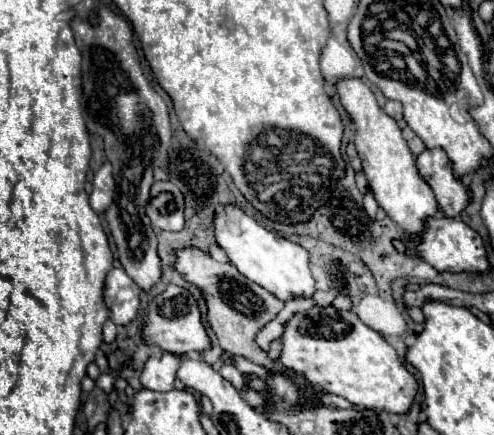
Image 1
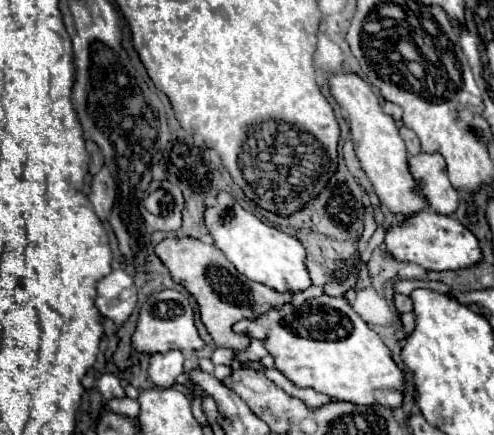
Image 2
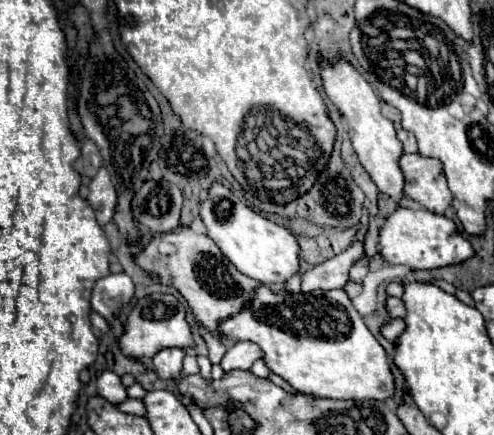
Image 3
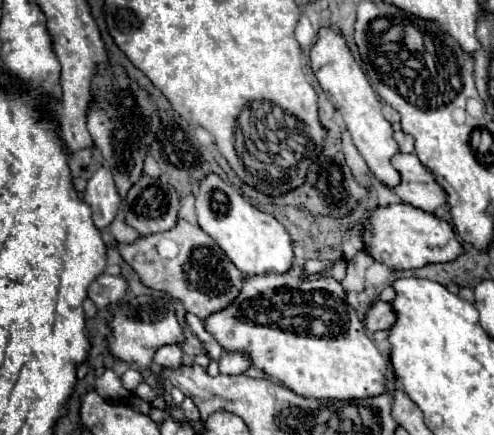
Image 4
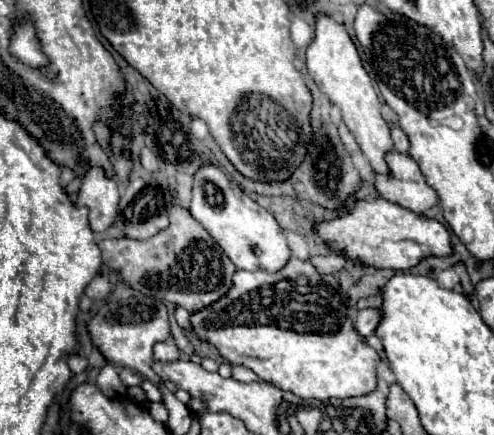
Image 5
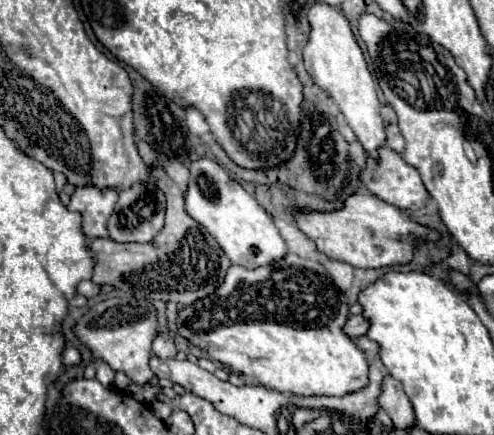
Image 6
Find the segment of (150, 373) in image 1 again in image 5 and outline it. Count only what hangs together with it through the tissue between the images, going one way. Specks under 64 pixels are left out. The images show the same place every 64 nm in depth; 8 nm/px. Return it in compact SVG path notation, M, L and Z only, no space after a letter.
M158 342L154 346L154 358L156 360L176 360L176 354L178 354L178 348L172 344L172 342Z

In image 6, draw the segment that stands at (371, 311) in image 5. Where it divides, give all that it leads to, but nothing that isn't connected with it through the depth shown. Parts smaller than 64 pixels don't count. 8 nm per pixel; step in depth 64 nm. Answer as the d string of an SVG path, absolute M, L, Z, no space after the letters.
M350 316L344 324L344 334L350 338L362 336L362 334L366 334L366 330L368 330L368 322L362 316Z

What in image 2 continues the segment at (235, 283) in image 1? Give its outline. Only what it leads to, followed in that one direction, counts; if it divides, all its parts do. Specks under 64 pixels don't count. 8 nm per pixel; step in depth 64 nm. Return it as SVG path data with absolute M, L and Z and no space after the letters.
M192 236L184 238L166 238L156 244L154 254L162 260L162 264L168 268L170 276L174 282L180 282L186 292L196 300L200 318L214 338L216 346L222 348L232 348L232 350L242 350L248 346L248 336L240 336L232 332L232 324L240 318L252 318L258 312L264 312L268 304L280 306L290 300L288 292L276 292L260 282L244 278L244 292L242 292L242 274L226 260L226 256L208 242L196 240Z

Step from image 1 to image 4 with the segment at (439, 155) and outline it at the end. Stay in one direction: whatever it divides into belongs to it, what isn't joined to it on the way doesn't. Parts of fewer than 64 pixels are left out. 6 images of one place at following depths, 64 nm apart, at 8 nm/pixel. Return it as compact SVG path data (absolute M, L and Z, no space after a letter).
M398 152L392 156L392 166L400 172L400 184L392 188L404 204L420 208L424 212L434 212L446 202L444 190L436 184L434 176L420 164L416 154Z

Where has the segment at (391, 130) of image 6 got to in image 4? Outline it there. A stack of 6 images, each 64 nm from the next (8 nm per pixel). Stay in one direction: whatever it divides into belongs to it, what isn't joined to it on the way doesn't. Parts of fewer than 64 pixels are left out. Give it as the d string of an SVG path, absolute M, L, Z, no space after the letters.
M396 130L394 132L394 140L398 142L400 152L414 152L414 140L412 140L412 136L404 134L402 130Z

